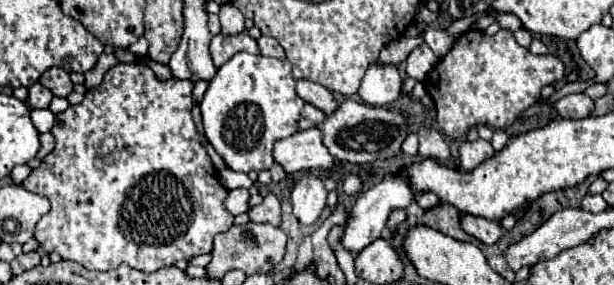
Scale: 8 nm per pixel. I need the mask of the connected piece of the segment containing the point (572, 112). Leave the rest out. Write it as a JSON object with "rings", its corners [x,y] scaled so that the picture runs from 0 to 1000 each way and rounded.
{"rings":[[[954,326],[922,333],[912,354],[906,354],[906,389],[915,418],[951,418],[964,404],[967,354]]]}

